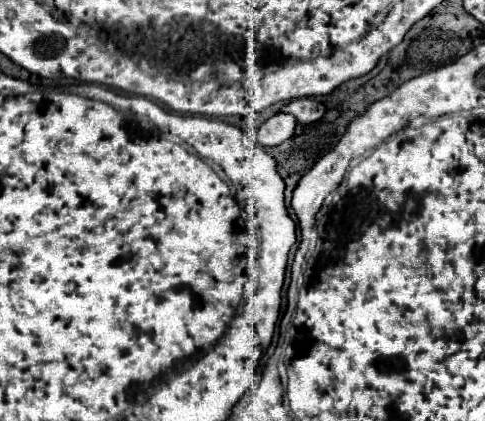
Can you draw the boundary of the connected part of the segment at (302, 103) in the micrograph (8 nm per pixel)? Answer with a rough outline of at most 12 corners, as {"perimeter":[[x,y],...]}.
{"perimeter":[[299,98],[283,112],[291,112],[301,124],[317,122],[325,106],[315,98]]}

